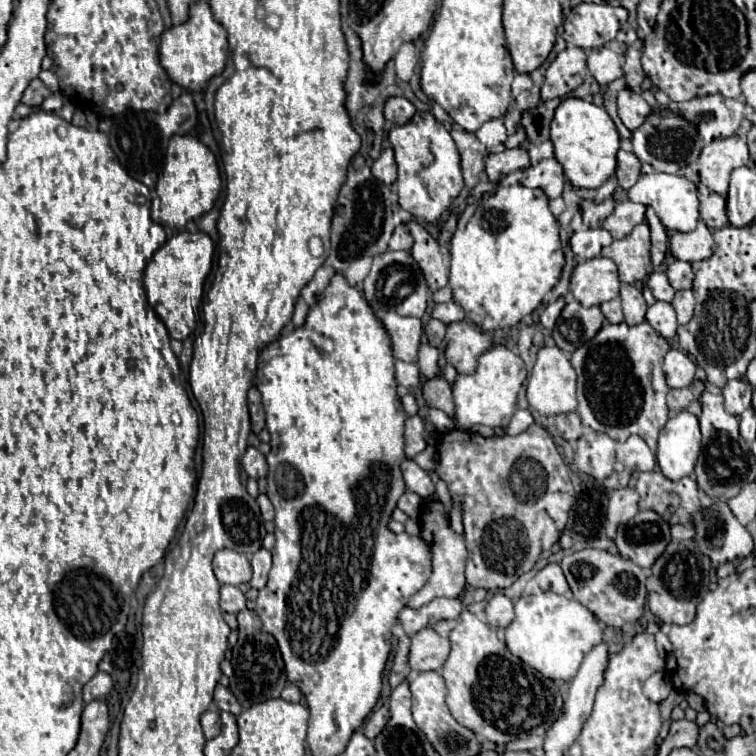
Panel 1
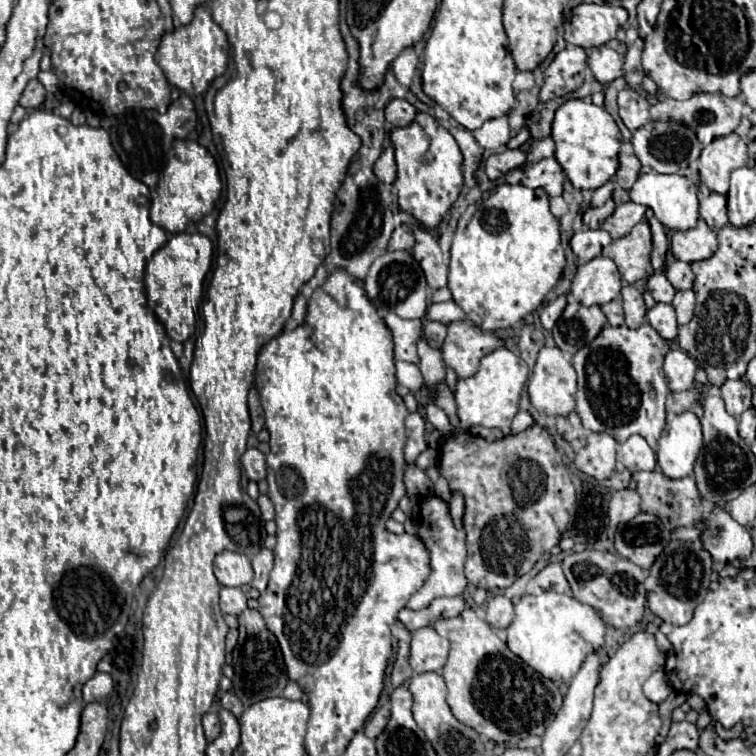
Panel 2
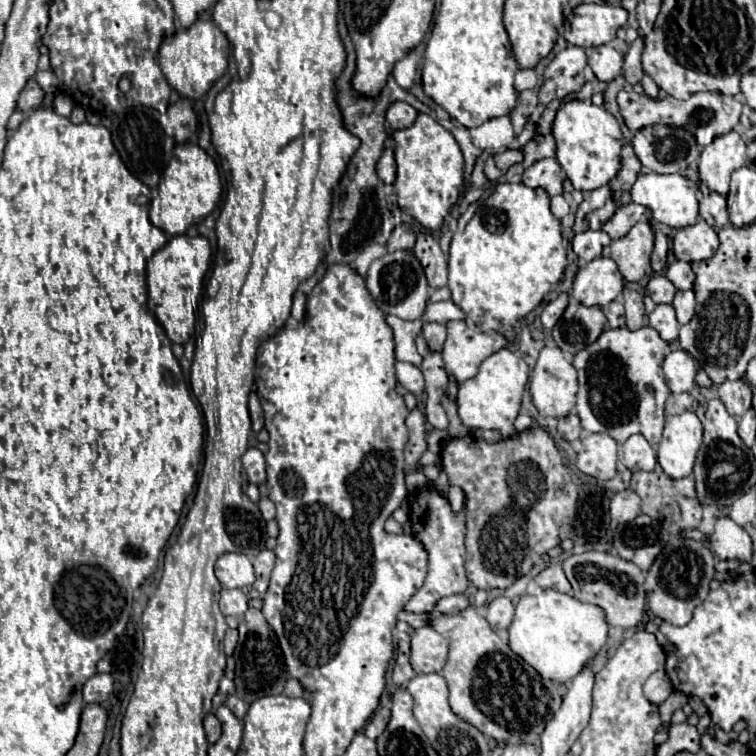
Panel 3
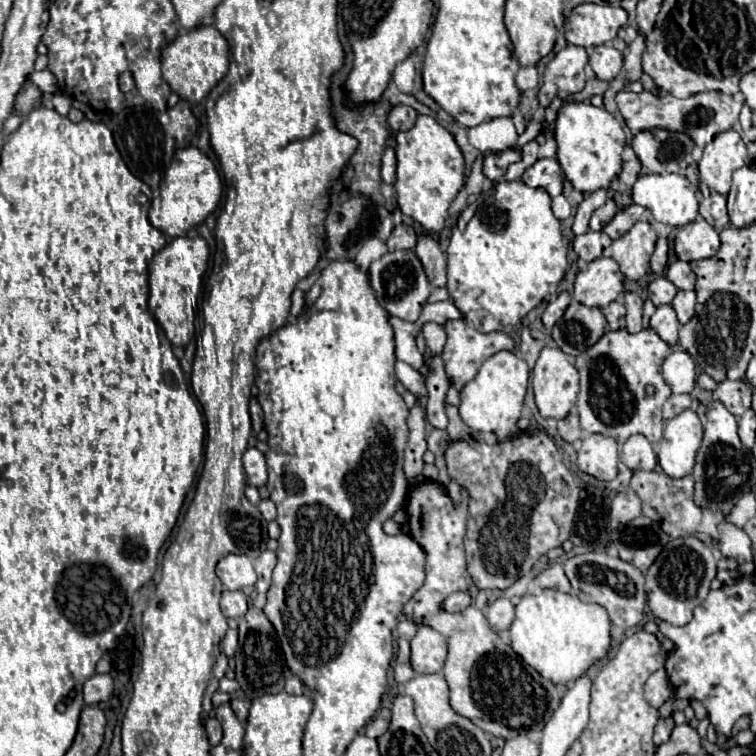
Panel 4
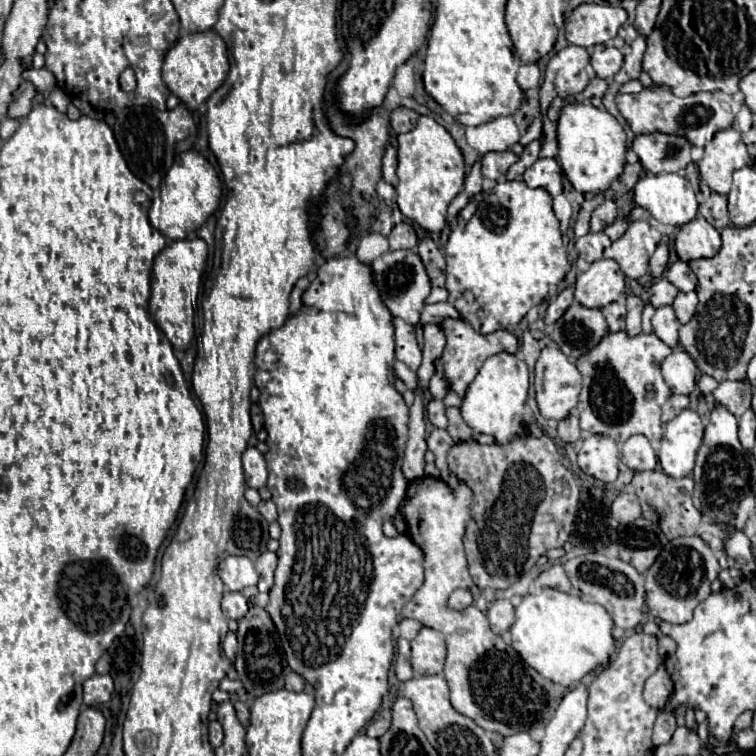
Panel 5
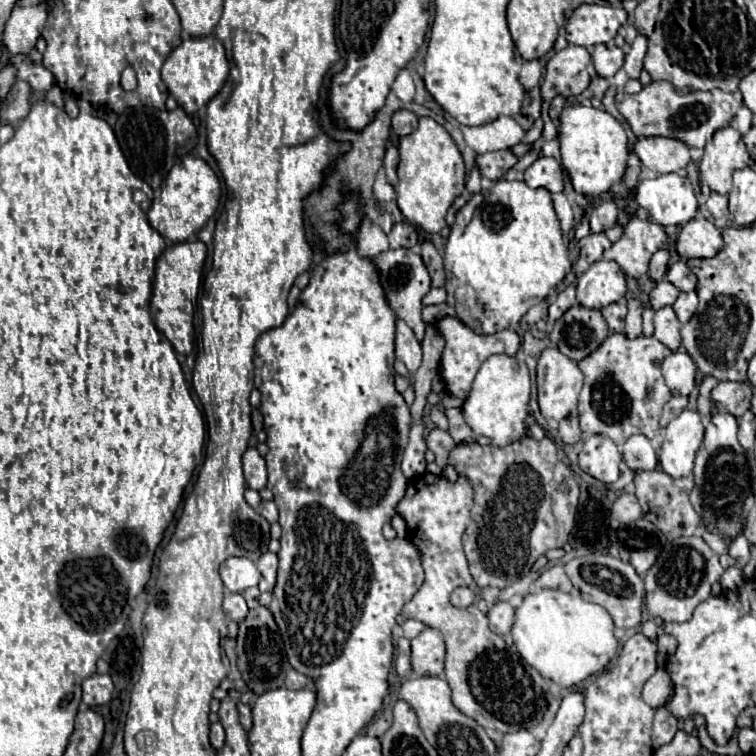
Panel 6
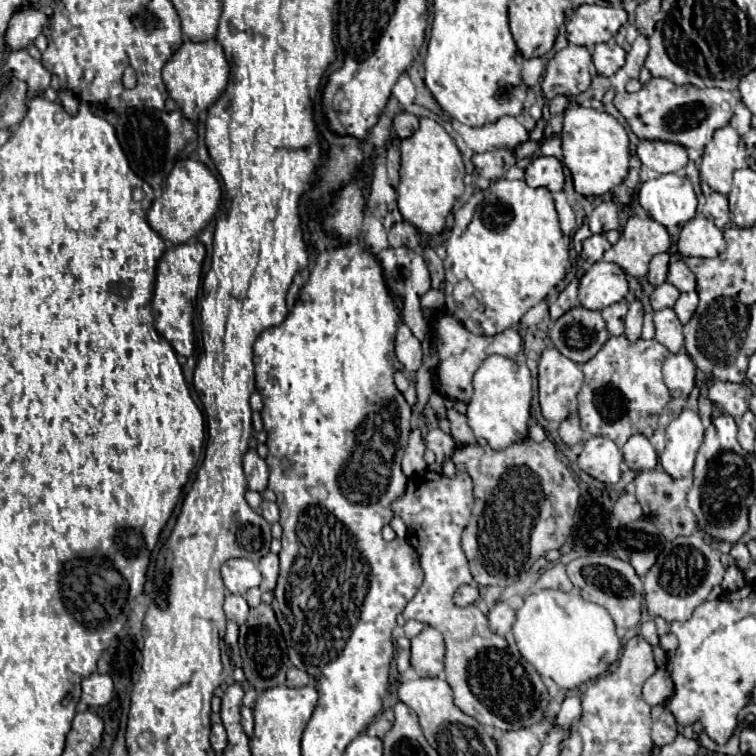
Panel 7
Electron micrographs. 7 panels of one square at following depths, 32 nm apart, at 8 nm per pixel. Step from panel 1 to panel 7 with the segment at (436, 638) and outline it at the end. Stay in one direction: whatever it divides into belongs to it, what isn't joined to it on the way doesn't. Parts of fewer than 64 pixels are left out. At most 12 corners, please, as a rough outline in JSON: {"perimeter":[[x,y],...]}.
{"perimeter":[[426,626],[412,638],[418,676],[442,676],[444,638]]}

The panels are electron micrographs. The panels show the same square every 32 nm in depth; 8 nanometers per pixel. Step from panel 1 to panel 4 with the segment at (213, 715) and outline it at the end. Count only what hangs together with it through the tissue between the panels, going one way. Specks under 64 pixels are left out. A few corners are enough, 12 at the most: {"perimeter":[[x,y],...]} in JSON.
{"perimeter":[[208,718],[206,734],[216,746],[222,738],[222,726],[216,718]]}

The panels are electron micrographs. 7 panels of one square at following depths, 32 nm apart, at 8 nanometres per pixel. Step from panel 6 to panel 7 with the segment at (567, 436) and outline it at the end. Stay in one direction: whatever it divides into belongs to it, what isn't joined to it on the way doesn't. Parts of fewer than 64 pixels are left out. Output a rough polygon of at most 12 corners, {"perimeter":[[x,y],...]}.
{"perimeter":[[578,412],[560,422],[560,438],[574,446],[582,440]]}

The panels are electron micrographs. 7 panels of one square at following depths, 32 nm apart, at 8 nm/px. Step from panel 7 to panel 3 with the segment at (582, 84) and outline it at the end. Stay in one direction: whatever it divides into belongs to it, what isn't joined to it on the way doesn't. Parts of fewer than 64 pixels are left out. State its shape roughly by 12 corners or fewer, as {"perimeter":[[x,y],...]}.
{"perimeter":[[568,44],[544,70],[548,104],[584,84],[584,48]]}

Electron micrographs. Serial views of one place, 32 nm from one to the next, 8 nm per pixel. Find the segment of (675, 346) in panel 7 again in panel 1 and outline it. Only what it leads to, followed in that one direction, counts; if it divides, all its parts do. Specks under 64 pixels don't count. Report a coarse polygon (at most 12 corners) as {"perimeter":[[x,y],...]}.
{"perimeter":[[654,302],[646,320],[664,338],[676,334],[672,304]]}

